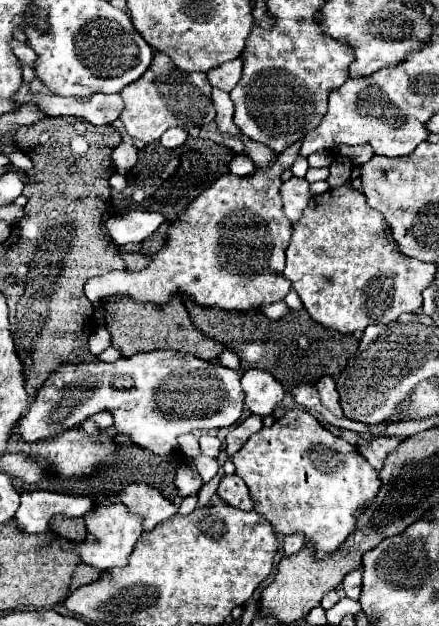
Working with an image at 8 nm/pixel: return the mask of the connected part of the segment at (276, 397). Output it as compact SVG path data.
M249 369L245 371L241 385L247 393L245 405L253 415L267 417L273 413L273 409L283 401L285 389L271 377L271 373L263 373L259 369Z

